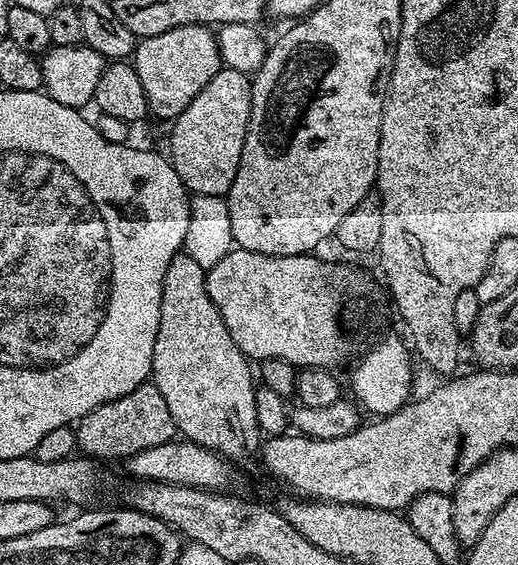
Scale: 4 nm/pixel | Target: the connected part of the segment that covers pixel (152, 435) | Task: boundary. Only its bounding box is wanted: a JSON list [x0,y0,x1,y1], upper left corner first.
[75,382,177,461]

